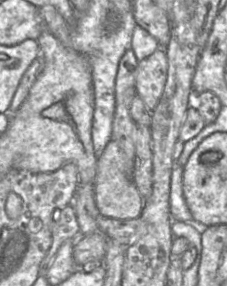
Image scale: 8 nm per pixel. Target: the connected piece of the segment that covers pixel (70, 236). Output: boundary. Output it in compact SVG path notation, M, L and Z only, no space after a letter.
M72 205L55 210L53 220L51 227L52 245L44 259L44 269L53 260L62 243L65 241L74 242L81 235L77 214Z

